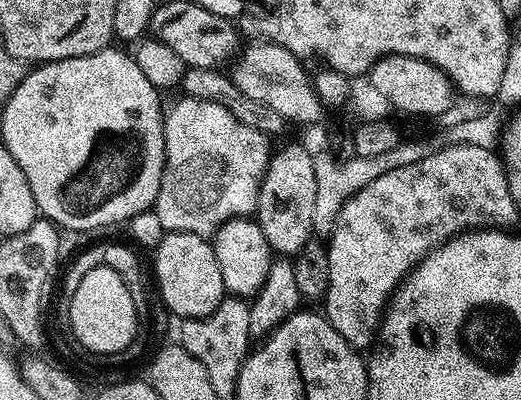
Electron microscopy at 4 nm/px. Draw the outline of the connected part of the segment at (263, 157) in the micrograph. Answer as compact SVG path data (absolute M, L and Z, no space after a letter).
M190 94L184 98L186 100L179 101L170 112L168 109L167 115L165 116L165 169L161 175L161 189L157 195L155 211L159 214L159 222L163 222L163 226L168 231L193 232L196 236L208 237L210 234L216 233L217 229L227 221L238 218L249 218L256 213L257 200L261 194L262 177L264 177L265 171L269 168L271 151L269 152L268 138L259 129L252 128L249 124L244 124L237 117L240 115L228 103L215 99L192 96Z

